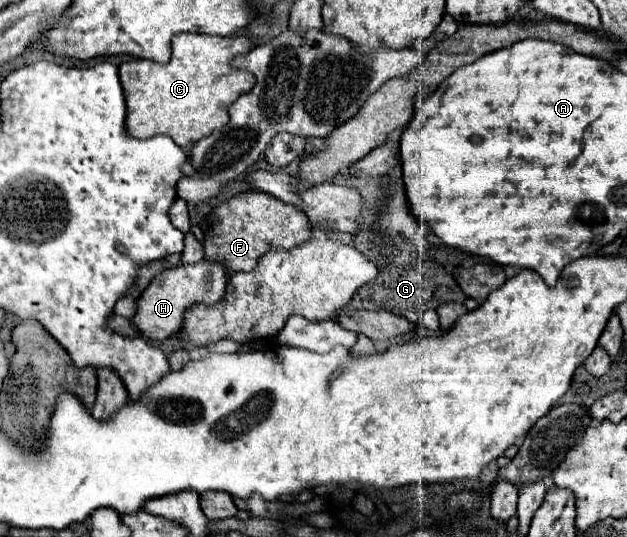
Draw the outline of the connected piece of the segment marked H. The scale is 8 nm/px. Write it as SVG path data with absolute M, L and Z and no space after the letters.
M206 259L194 263L194 265L178 265L174 269L162 271L150 285L144 289L144 293L136 299L136 313L132 317L134 327L138 333L150 341L164 341L170 335L176 335L184 321L184 311L194 305L212 305L218 303L224 295L228 277L220 263L210 263Z

